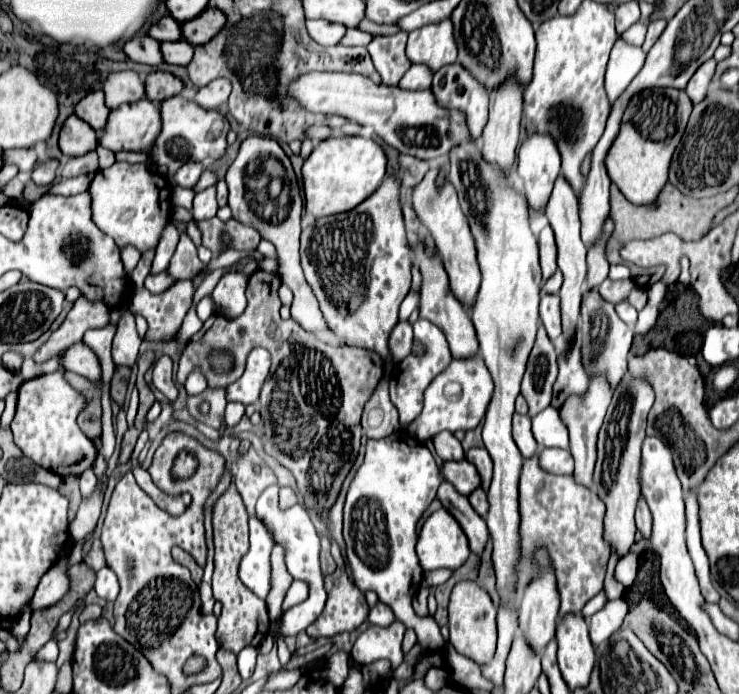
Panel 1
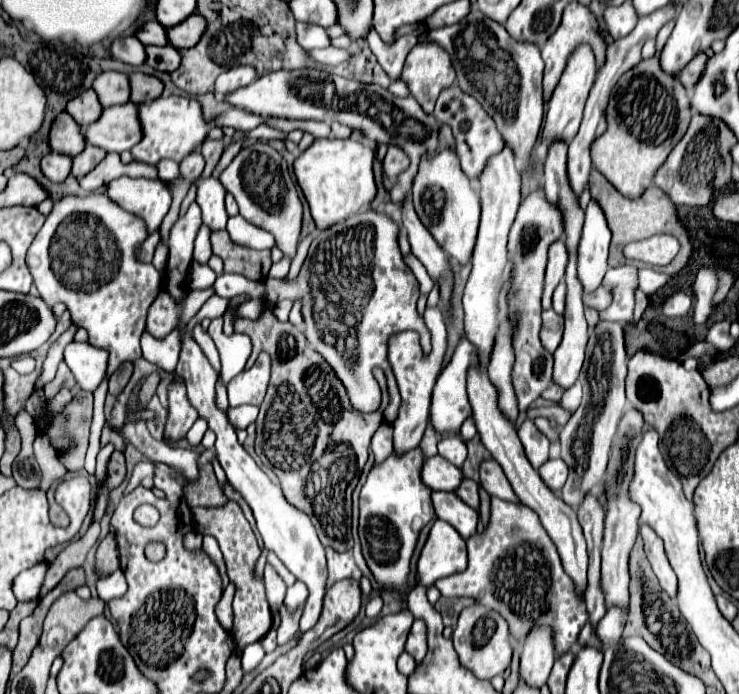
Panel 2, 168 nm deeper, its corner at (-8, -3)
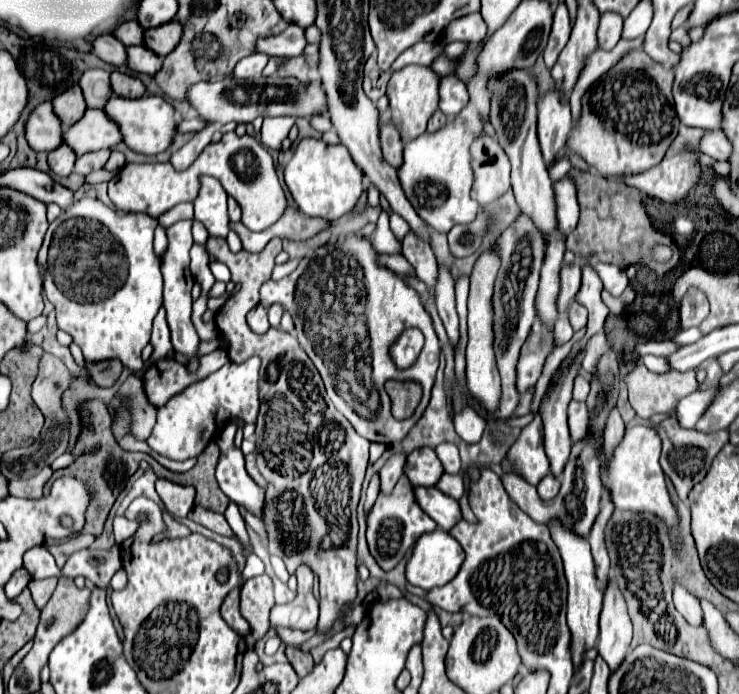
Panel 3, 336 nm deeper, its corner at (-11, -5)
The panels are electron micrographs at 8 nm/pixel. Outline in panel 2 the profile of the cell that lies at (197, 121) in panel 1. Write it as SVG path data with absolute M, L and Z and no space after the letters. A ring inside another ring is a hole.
M161 96L151 104L141 104L139 114L141 124L145 126L145 138L137 146L133 146L131 154L137 162L145 164L159 164L167 158L183 162L191 152L201 150L203 142L209 138L209 132L215 128L213 122L207 122L203 118L201 104L185 96Z

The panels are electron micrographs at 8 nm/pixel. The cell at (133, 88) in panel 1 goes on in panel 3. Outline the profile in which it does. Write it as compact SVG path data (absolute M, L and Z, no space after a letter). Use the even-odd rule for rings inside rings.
M86 70L78 84L84 94L84 102L88 108L102 108L104 100L112 96L112 90L108 88L108 72L106 70Z

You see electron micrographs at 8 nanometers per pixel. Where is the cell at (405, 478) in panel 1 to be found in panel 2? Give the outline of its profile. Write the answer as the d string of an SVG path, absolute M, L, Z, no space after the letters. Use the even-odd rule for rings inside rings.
M419 446L405 454L393 452L381 464L371 468L359 496L359 540L363 546L363 558L377 584L399 592L401 610L407 610L411 556L415 552L419 532L435 516L431 502L433 490L421 480L423 464L425 454Z

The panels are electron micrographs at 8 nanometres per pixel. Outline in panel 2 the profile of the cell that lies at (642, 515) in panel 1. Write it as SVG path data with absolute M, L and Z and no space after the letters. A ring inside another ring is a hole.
M647 524L641 526L641 538L643 538L645 554L647 554L647 558L649 558L649 564L651 564L653 572L655 572L655 576L659 578L661 588L663 588L671 598L675 598L675 594L677 594L677 578L675 578L673 568L669 566L669 560L667 560L667 556L665 556L661 538L659 538L659 536L651 530L651 526L647 526Z

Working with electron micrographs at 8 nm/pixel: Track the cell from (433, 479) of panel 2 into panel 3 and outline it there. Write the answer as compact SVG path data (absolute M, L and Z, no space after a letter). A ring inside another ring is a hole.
M426 446L410 452L404 464L404 474L412 486L436 486L436 480L440 480L442 472L442 464L434 450Z

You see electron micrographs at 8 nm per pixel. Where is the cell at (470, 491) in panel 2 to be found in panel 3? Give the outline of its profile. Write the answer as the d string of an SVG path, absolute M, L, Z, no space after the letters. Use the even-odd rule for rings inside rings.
M442 474L436 488L446 496L458 500L464 494L464 478L460 474Z

